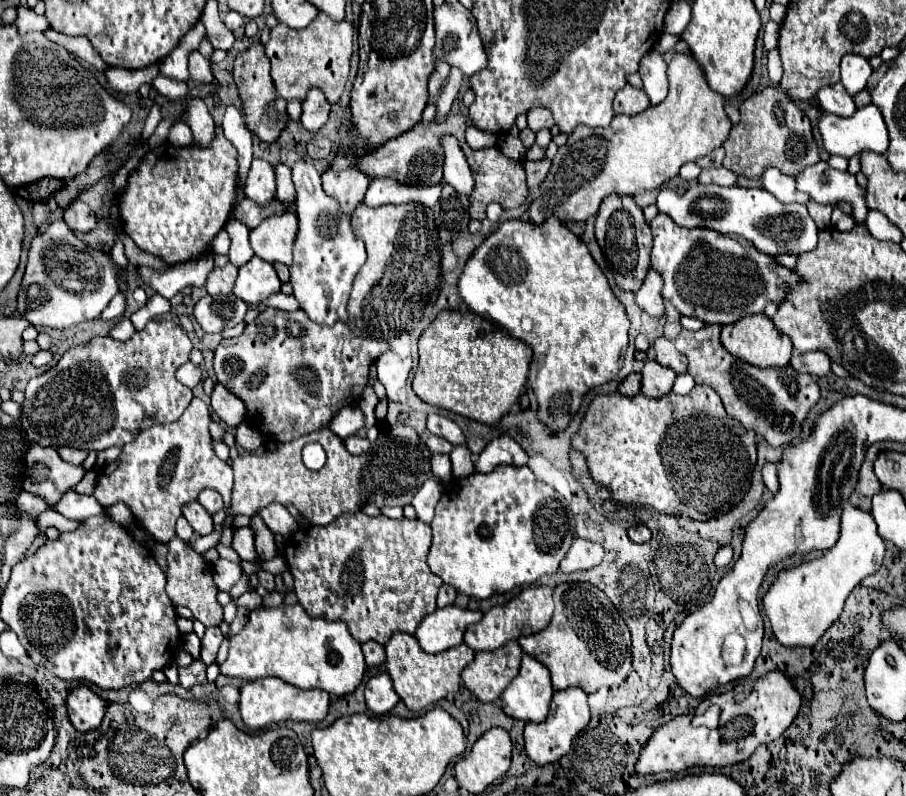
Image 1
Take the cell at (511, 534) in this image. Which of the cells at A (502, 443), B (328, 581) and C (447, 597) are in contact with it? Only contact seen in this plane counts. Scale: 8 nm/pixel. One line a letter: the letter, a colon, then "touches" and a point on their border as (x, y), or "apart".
A: touches (499, 465)
B: touches (427, 555)
C: touches (452, 586)

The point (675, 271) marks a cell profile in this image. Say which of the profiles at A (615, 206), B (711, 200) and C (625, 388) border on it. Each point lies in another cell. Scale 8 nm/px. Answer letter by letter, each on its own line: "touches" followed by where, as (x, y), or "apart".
A: touches (651, 245)
B: touches (716, 231)
C: apart

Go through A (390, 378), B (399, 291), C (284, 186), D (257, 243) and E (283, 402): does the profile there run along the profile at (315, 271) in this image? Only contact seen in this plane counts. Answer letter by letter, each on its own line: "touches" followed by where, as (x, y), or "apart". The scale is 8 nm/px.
A: apart
B: touches (355, 275)
C: touches (294, 187)
D: touches (293, 235)
E: touches (330, 325)

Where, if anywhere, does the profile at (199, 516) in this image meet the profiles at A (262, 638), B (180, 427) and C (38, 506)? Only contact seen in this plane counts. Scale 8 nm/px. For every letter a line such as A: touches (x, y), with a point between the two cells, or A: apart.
A: apart
B: touches (184, 504)
C: apart

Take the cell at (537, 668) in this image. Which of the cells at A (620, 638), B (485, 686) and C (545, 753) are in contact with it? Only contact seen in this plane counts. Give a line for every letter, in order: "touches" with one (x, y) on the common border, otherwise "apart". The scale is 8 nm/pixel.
A: touches (544, 665)
B: touches (513, 677)
C: touches (546, 714)

